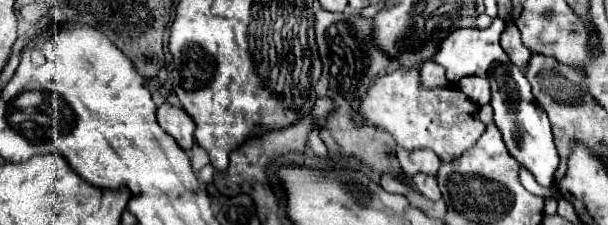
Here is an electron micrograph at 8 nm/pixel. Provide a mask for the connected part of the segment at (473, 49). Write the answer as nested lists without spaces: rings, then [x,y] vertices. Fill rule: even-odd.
[[[496,17],[494,23],[488,29],[458,29],[452,31],[442,43],[438,45],[432,61],[442,65],[446,69],[446,79],[448,83],[458,83],[466,75],[476,75],[484,77],[490,87],[492,87],[492,107],[494,107],[494,123],[502,131],[504,143],[518,159],[520,165],[524,165],[538,185],[550,187],[554,185],[554,171],[558,169],[558,153],[552,141],[552,131],[550,131],[550,121],[546,119],[544,111],[534,103],[530,83],[524,77],[520,67],[514,67],[510,63],[508,55],[500,47],[500,33],[504,27],[504,19]]]

